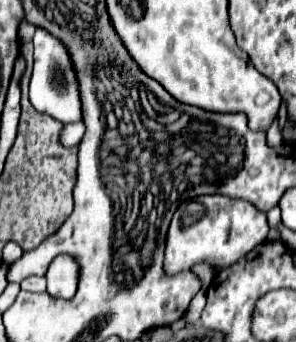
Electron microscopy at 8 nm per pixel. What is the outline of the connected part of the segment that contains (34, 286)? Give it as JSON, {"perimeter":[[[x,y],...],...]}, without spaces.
{"perimeter":[[[30,276],[20,286],[22,286],[22,290],[28,290],[28,292],[44,292],[46,290],[46,278]]]}

